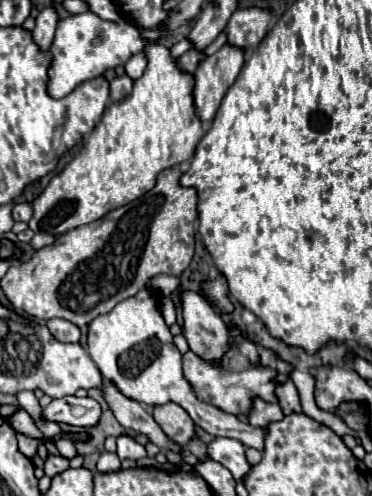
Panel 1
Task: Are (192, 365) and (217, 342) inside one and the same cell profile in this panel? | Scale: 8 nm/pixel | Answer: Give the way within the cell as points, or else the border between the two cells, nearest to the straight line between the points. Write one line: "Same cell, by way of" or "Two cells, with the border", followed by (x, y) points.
Two cells, with the border (190, 350), (213, 367), (220, 367), (223, 357), (231, 348), (231, 329)

